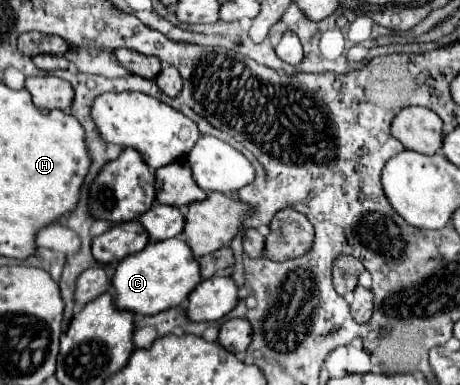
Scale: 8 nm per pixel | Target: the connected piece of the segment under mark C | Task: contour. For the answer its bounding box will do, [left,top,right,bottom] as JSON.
[110,238,200,314]

